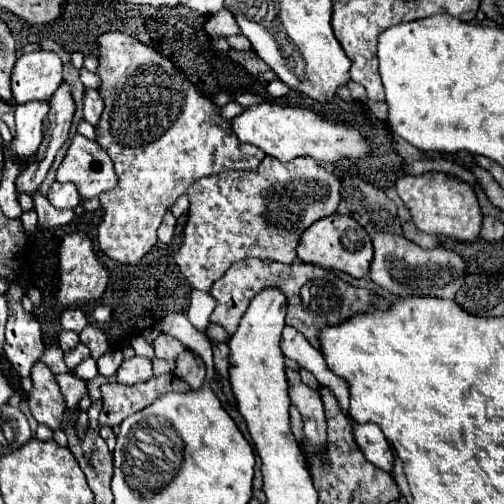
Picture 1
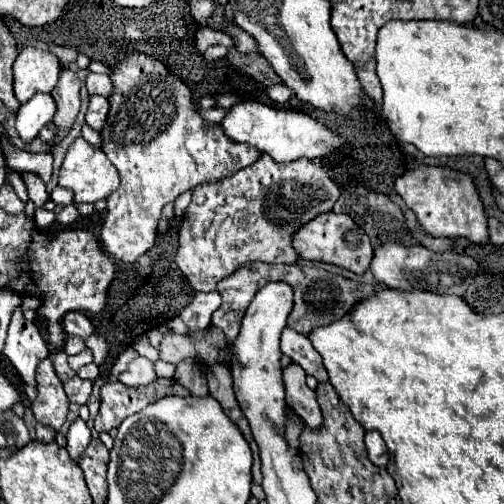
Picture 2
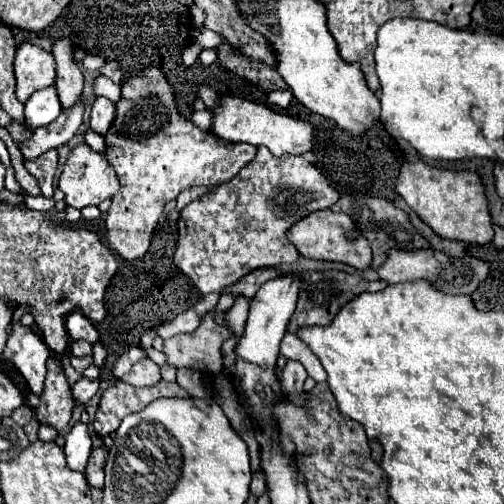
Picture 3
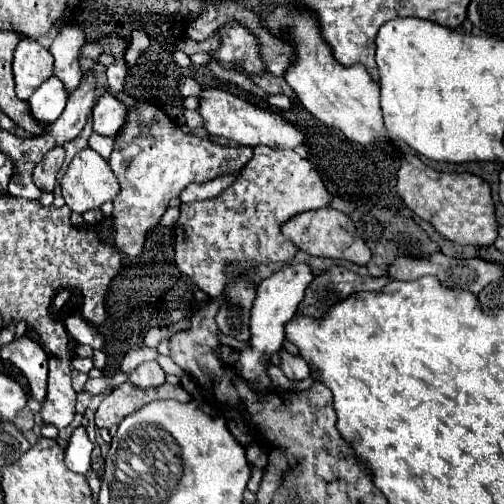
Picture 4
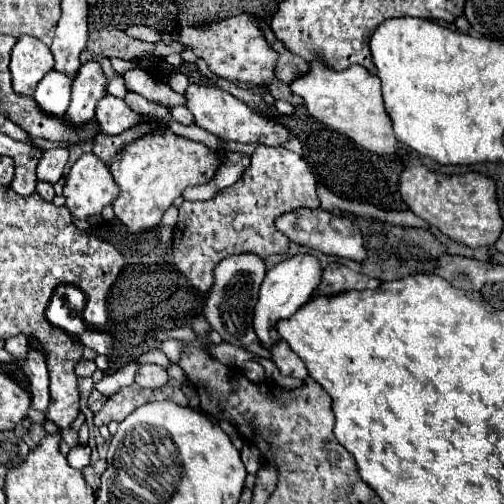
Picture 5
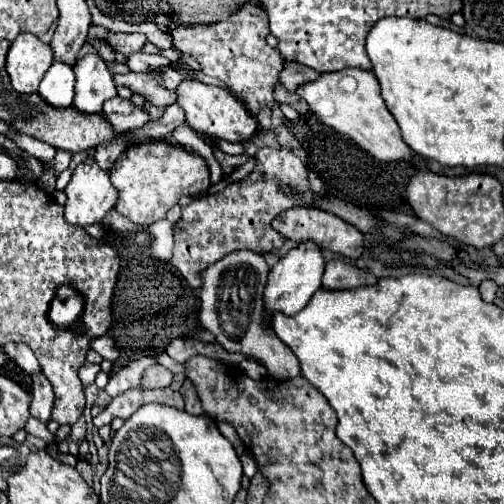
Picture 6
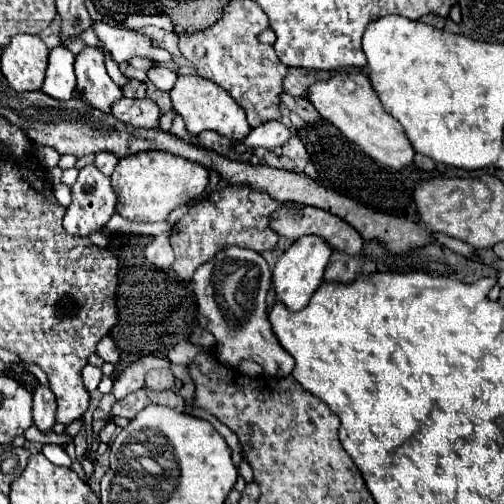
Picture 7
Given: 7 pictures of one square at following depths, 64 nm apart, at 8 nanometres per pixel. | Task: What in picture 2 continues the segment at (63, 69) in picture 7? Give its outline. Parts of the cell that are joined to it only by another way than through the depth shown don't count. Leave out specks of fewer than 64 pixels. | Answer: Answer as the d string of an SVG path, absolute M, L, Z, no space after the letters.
M36 94L28 102L24 102L16 114L16 128L22 136L22 140L30 142L36 138L38 130L44 124L50 124L56 114L56 102L52 100L52 94Z

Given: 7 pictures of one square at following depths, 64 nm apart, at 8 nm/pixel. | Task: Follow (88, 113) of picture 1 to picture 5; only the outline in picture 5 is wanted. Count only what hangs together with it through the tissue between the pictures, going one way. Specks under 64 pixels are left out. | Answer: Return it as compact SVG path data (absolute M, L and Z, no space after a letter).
M108 94L96 108L96 120L104 134L120 134L132 126L138 126L142 114L130 110L124 100Z

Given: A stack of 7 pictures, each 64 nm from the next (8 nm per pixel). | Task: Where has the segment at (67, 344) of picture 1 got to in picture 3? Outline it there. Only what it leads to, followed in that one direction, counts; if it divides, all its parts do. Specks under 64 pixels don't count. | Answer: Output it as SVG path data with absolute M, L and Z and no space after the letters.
M76 340L76 342L72 342L70 352L72 352L72 356L92 356L92 344L88 344L84 340Z

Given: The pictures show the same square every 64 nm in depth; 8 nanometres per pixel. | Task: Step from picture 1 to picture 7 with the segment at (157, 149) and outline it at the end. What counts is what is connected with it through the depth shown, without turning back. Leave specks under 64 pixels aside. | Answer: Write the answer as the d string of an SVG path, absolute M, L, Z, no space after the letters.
M140 152L128 160L120 160L110 180L118 196L116 212L120 216L134 222L162 222L174 208L192 202L206 190L208 170L168 152Z

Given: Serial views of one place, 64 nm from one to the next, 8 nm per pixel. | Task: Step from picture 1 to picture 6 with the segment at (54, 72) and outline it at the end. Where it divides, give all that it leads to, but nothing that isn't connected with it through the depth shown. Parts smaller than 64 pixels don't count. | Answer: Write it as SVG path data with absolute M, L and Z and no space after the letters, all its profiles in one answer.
M18 34L6 54L6 72L12 88L20 94L38 90L40 80L52 64L52 48L34 34Z

